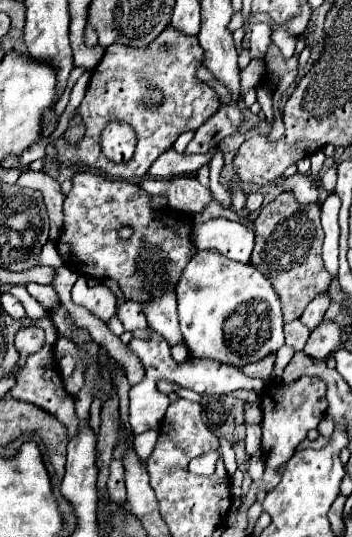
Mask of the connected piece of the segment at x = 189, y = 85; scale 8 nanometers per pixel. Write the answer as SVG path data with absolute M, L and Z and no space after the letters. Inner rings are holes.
M167 27L147 49L131 49L125 45L107 47L103 59L91 73L89 89L79 105L79 115L87 125L87 133L75 147L71 147L63 135L55 139L53 145L59 151L59 161L67 167L77 163L89 165L117 179L133 179L145 175L151 163L161 153L171 149L183 131L195 131L201 127L221 105L219 95L207 83L201 83L195 77L201 61L203 49L197 37L181 37L181 33L175 33L171 27ZM149 87L159 87L165 93L165 99L159 107L143 105L143 93ZM111 119L127 121L137 131L137 151L135 157L127 163L107 161L99 149L99 133Z

